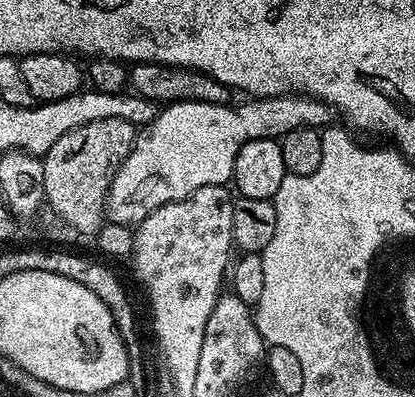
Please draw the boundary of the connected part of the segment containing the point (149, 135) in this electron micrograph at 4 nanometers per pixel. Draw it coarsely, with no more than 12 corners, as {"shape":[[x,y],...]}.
{"shape":[[292,93],[227,107],[166,104],[107,190],[138,225],[230,184],[241,145],[323,129],[333,109]]}

